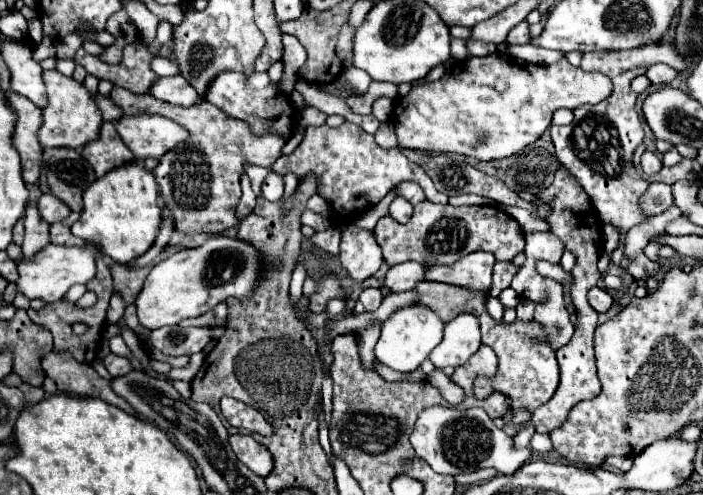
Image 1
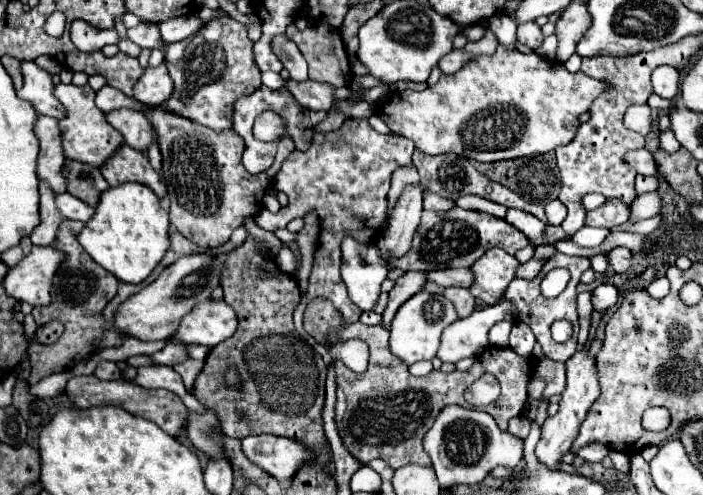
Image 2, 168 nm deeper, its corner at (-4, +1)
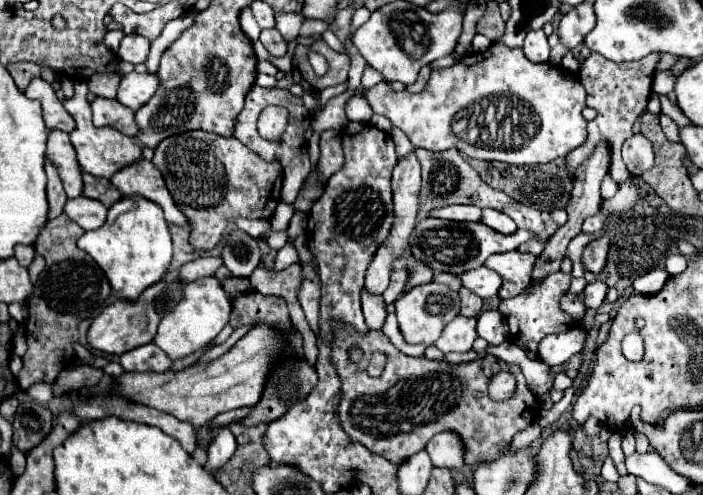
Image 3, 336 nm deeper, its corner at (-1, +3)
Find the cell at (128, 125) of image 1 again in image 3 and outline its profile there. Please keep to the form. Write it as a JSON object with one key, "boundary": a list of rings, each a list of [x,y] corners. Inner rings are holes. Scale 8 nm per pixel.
{"boundary":[[[96,98],[92,102],[92,112],[94,112],[94,126],[112,126],[130,138],[136,136],[134,112],[130,108],[120,106],[118,100]]]}

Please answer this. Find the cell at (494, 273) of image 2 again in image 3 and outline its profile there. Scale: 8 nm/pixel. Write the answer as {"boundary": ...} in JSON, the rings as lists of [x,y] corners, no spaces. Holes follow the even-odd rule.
{"boundary":[[[518,250],[490,256],[486,260],[486,266],[496,270],[504,280],[498,298],[514,298],[520,292],[524,292],[524,288],[532,282],[534,264],[536,264],[534,254],[522,254]]]}

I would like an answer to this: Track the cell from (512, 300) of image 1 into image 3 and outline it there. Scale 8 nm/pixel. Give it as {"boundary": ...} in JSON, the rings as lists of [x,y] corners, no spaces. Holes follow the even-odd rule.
{"boundary":[[[458,314],[442,332],[436,348],[444,354],[448,352],[468,352],[476,340],[476,318],[466,318]]]}

